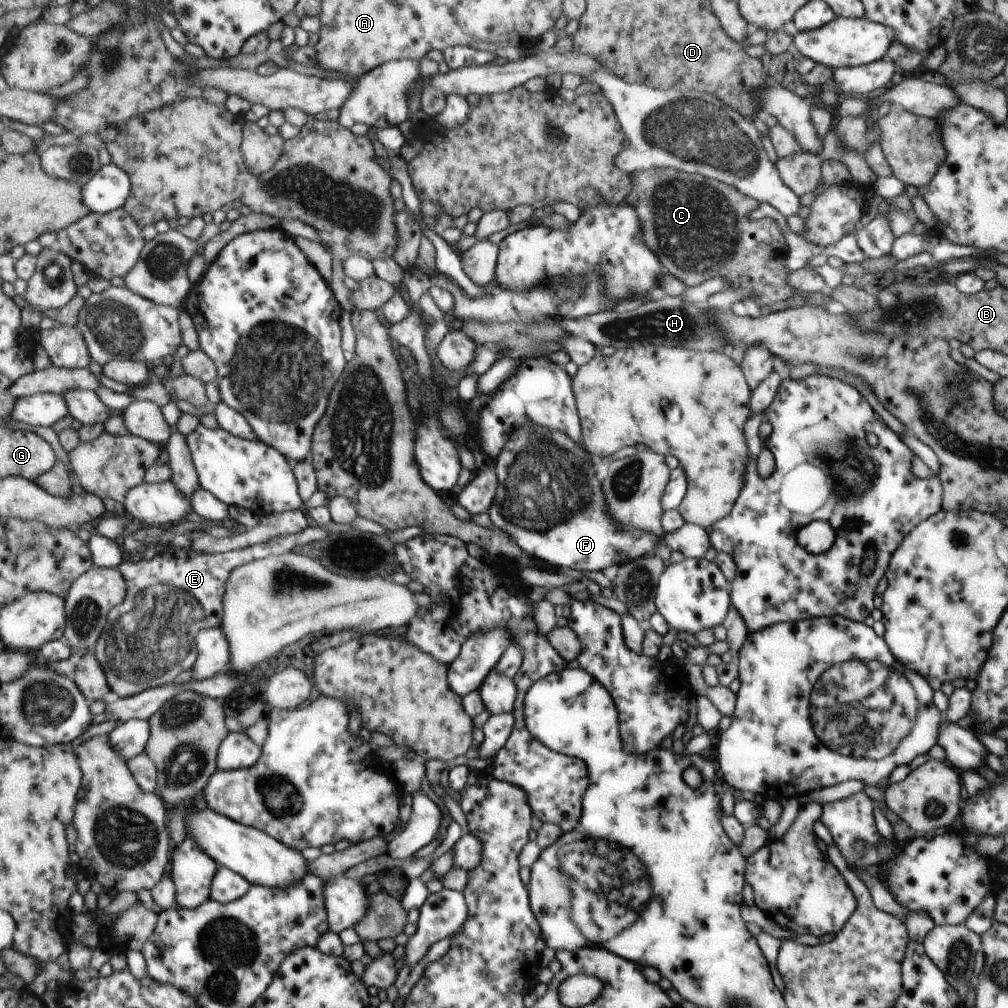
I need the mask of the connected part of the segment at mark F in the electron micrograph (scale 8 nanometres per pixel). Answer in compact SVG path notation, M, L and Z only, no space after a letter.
M527 422L513 430L493 463L497 478L496 489L491 506L486 512L493 527L503 530L525 552L527 558L542 561L551 567L571 568L578 572L601 572L609 566L632 563L633 560L653 555L657 541L663 542L671 551L681 552L684 557L692 559L700 559L711 545L711 536L703 527L693 523L683 523L677 530L664 533L663 540L657 540L653 532L624 528L617 524L617 520L613 520L613 512L609 512L608 502L605 501L599 471L595 470L596 461L585 451L583 444L577 446L563 432L547 430L543 426L537 426L535 422Z

